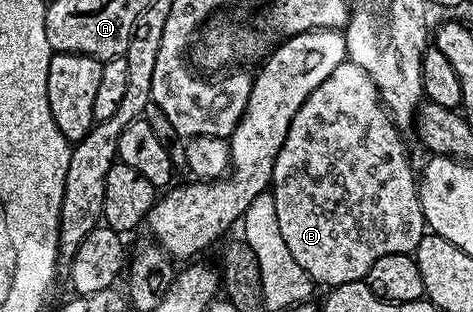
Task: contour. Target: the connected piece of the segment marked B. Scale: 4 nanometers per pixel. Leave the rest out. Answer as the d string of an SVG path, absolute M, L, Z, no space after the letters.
M348 59L340 62L336 71L332 71L332 75L304 99L300 111L296 111L284 147L280 147L280 155L276 155L272 192L280 235L284 235L288 251L292 251L292 259L296 259L311 281L319 286L361 281L376 259L397 253L413 254L427 232L422 200L418 197L416 169L414 173L401 136L364 67Z

